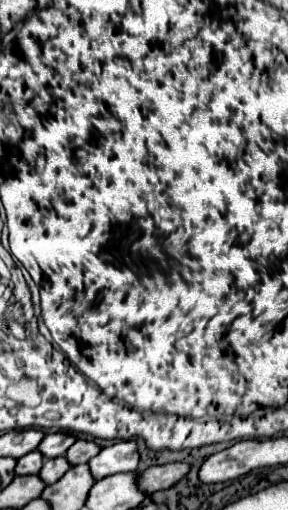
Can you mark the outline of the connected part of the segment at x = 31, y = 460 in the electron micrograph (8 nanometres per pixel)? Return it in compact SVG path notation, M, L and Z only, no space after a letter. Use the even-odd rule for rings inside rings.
M34 450L32 454L26 454L26 458L20 458L18 460L16 474L18 476L24 476L24 474L40 474L42 462L44 462L44 456L38 450Z

